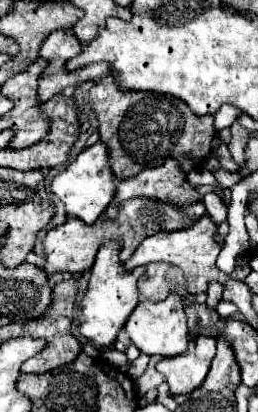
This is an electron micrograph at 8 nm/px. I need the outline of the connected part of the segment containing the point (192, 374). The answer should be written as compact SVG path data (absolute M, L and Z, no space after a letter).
M200 334L196 341L193 354L164 358L156 364L156 370L164 374L172 394L190 394L204 382L210 370L210 362L216 356L216 338Z

